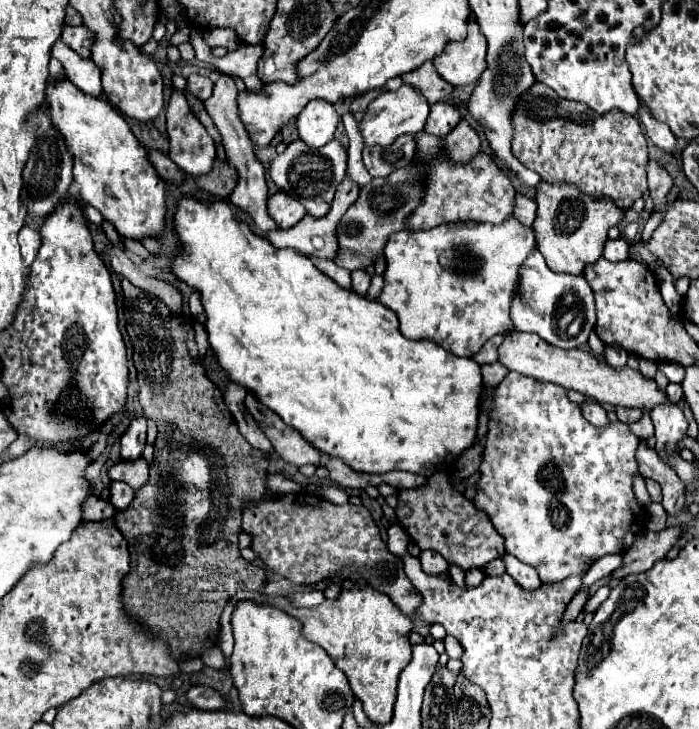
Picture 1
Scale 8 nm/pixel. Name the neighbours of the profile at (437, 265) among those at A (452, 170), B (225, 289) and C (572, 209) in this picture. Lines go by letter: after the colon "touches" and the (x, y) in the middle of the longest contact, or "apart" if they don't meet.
A: touches (459, 221)
B: touches (418, 340)
C: touches (534, 236)

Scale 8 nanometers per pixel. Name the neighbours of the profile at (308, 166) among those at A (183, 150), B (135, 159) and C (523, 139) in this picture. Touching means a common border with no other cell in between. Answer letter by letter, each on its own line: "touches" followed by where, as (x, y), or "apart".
A: apart
B: apart
C: apart

